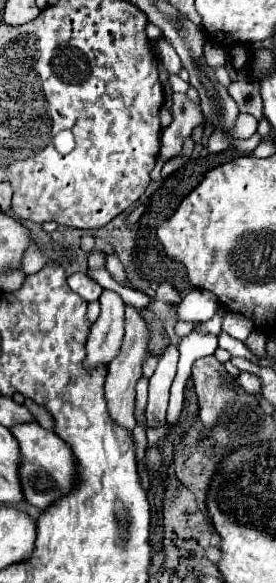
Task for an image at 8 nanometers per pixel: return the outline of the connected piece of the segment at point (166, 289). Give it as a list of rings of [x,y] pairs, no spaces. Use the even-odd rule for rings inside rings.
[[[169,280],[161,282],[161,286],[157,288],[157,296],[155,296],[155,298],[161,300],[161,302],[173,304],[177,304],[177,302],[181,302],[182,300],[179,292],[177,292],[177,288],[175,288]]]

